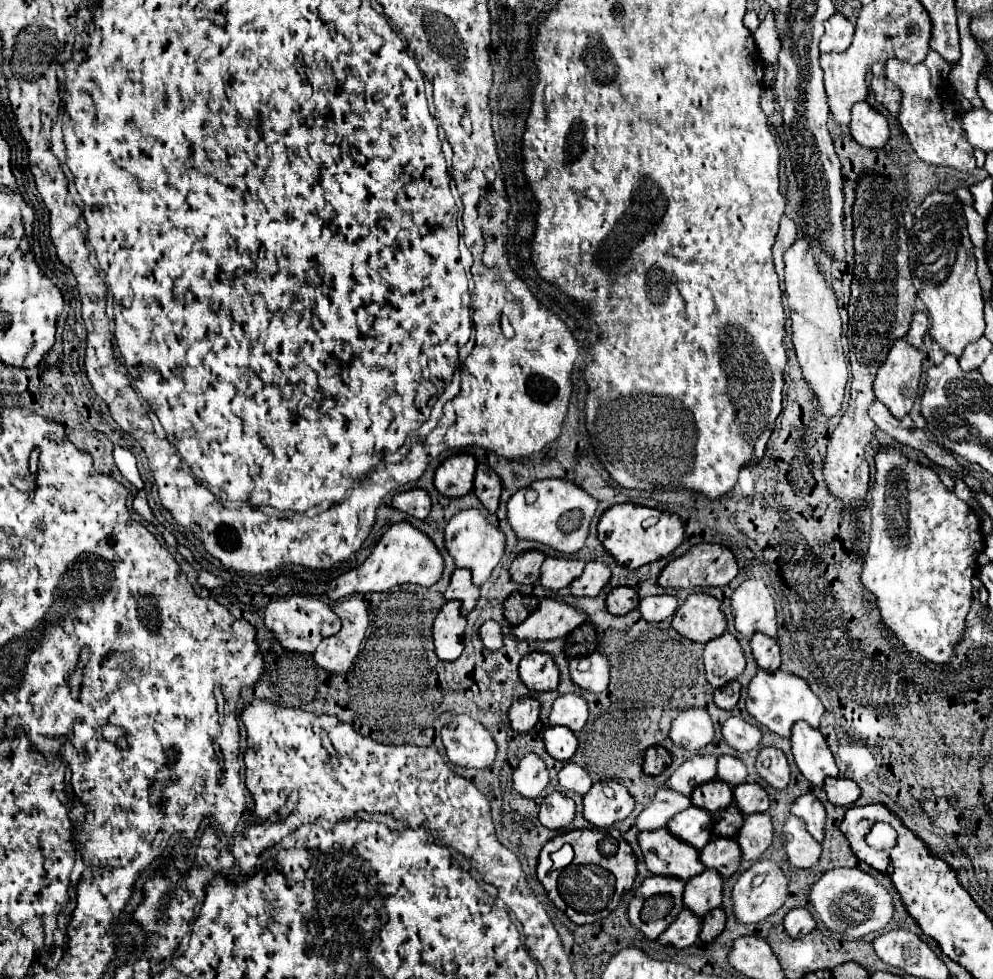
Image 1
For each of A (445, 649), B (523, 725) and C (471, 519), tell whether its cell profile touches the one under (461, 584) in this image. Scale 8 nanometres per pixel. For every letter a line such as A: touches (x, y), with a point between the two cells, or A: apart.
A: touches (459, 607)
B: apart
C: touches (470, 573)

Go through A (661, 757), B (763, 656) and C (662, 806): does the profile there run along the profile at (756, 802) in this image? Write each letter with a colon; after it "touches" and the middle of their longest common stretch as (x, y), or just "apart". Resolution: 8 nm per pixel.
A: apart
B: apart
C: apart

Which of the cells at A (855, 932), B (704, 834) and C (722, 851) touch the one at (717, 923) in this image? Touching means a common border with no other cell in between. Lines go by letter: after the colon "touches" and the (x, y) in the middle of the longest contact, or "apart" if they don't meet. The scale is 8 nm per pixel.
A: apart
B: apart
C: apart

